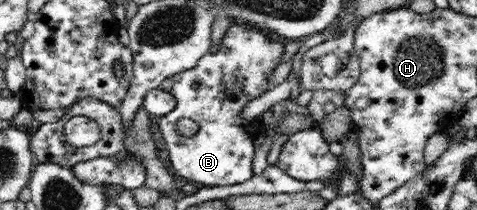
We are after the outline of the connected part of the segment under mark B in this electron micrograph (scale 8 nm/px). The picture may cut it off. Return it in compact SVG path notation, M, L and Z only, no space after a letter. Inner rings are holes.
M233 23L223 38L219 51L213 55L203 56L192 70L182 71L172 77L173 86L170 92L177 100L177 107L173 112L159 118L157 122L169 151L171 167L175 169L178 177L195 181L206 187L235 185L251 179L254 175L251 166L255 151L253 138L255 130L264 130L264 126L259 117L243 118L241 109L269 89L268 79L281 63L285 46L285 41L270 37L253 28L252 25ZM181 118L189 118L197 123L199 129L195 135L185 137L178 134L175 123Z

